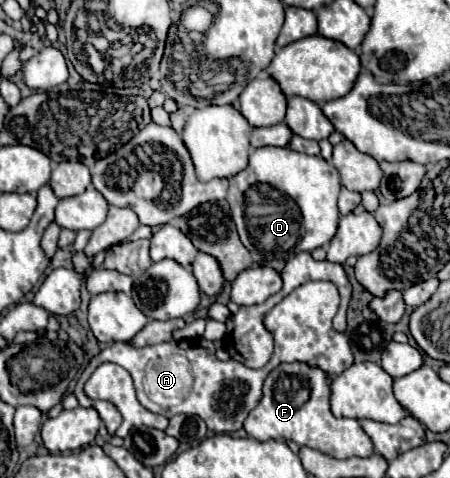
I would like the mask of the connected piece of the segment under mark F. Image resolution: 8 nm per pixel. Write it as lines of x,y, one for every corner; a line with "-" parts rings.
280,363
268,373
262,385
260,403
248,413
244,431
258,439
290,439
298,445
318,449
336,459
370,457
374,453
372,439
364,433
358,419
334,417
330,411
330,381
320,367
308,363

